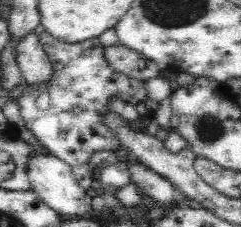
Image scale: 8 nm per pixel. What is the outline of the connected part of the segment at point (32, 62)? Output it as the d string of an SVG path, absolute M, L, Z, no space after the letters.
M35 32L24 35L16 45L16 62L23 82L29 86L44 84L52 78L52 63Z

